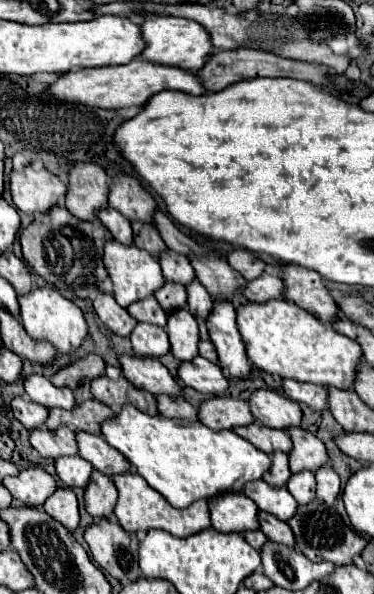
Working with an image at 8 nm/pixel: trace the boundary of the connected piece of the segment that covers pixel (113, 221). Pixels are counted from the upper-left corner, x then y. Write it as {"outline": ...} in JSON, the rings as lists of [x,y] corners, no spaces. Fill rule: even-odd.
{"outline":[[[103,207],[103,211],[99,211],[99,219],[101,223],[111,231],[113,239],[123,243],[123,245],[133,245],[133,229],[129,219],[125,219],[119,211],[115,211],[113,207]]]}

